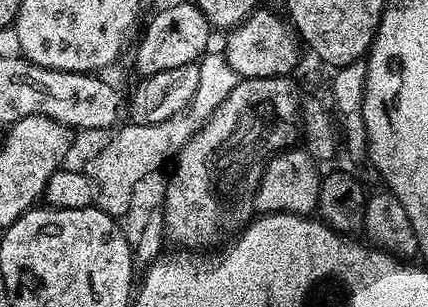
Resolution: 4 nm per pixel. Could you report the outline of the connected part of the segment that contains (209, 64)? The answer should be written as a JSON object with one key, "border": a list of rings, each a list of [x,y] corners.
{"border":[[[208,51],[198,61],[198,65],[201,82],[197,82],[197,94],[193,94],[188,108],[175,112],[173,118],[168,120],[142,122],[143,124],[124,123],[114,133],[116,136],[92,158],[89,175],[101,189],[101,207],[104,212],[116,218],[123,218],[123,215],[130,213],[133,186],[146,173],[162,169],[166,160],[167,163],[174,161],[179,151],[189,142],[189,138],[193,138],[195,131],[205,126],[217,106],[225,102],[225,98],[229,98],[231,91],[240,82],[241,77],[233,70],[233,66],[229,66],[222,51]]]}

